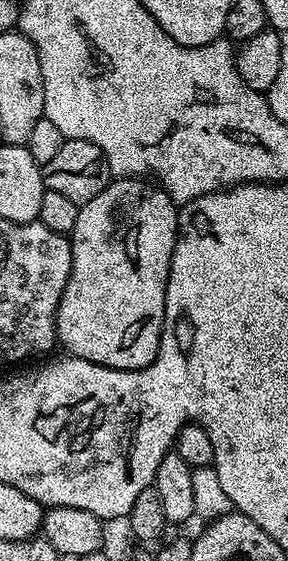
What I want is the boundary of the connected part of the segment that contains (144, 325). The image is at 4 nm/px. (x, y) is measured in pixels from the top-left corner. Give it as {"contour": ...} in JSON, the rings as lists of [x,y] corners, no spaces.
{"contour":[[[120,177],[112,179],[101,191],[101,195],[93,195],[79,207],[77,224],[69,234],[71,243],[71,274],[65,283],[65,291],[59,300],[59,306],[55,312],[55,335],[60,346],[64,345],[66,352],[72,357],[80,357],[86,361],[92,361],[98,365],[104,365],[110,369],[143,369],[152,365],[159,350],[159,340],[163,330],[165,319],[165,295],[167,294],[167,280],[171,270],[171,260],[175,250],[175,241],[179,237],[179,210],[167,192],[158,184],[147,179],[137,177]]]}

